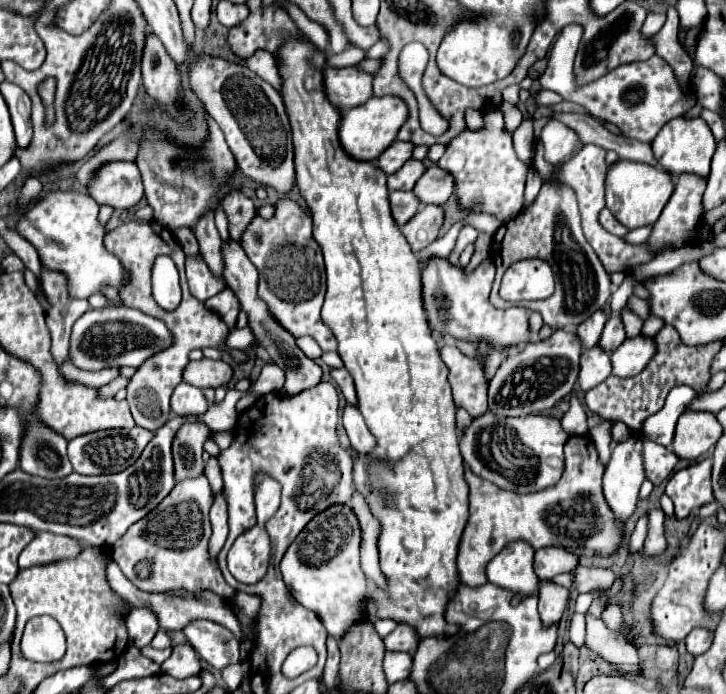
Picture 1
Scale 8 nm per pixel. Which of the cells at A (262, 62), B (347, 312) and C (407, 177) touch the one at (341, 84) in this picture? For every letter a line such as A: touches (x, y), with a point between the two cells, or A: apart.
A: apart
B: touches (324, 91)
C: apart

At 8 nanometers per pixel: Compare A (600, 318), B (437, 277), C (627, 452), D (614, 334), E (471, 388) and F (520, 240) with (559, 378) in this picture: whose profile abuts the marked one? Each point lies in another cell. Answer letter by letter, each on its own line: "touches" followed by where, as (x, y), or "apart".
A: touches (578, 338)
B: touches (520, 345)
C: apart
D: apart
E: touches (486, 395)
F: touches (564, 328)

